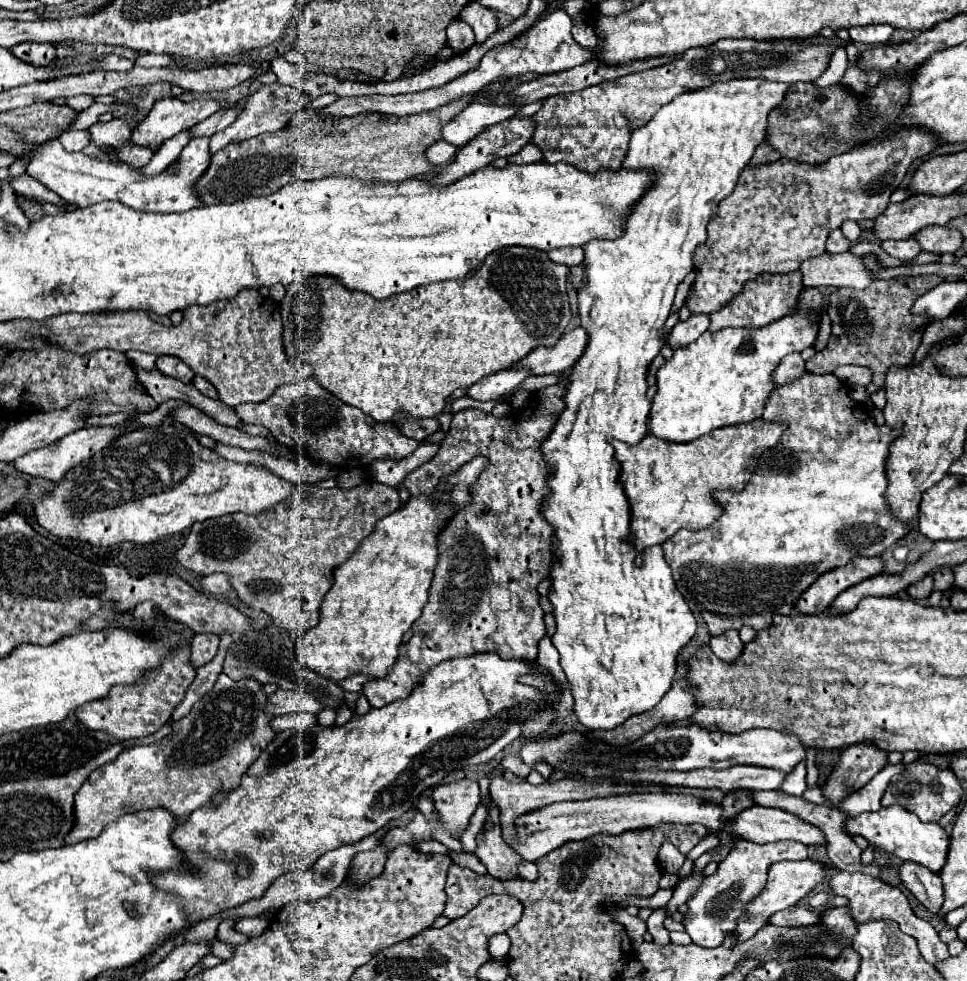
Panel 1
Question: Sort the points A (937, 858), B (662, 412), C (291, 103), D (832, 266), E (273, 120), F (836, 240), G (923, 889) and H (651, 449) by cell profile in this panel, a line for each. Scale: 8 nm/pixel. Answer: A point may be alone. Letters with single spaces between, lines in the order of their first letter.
A
B
C E
D
F
G
H

